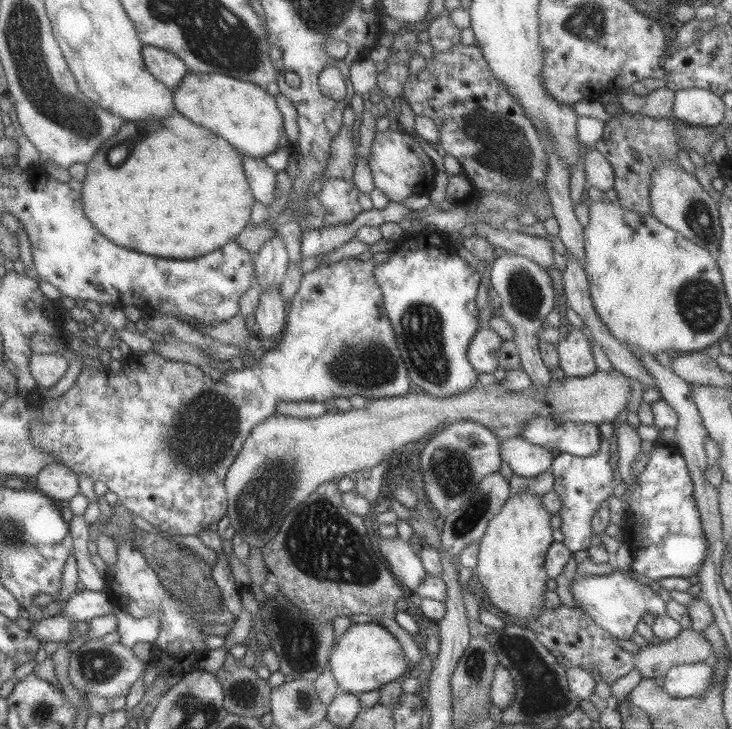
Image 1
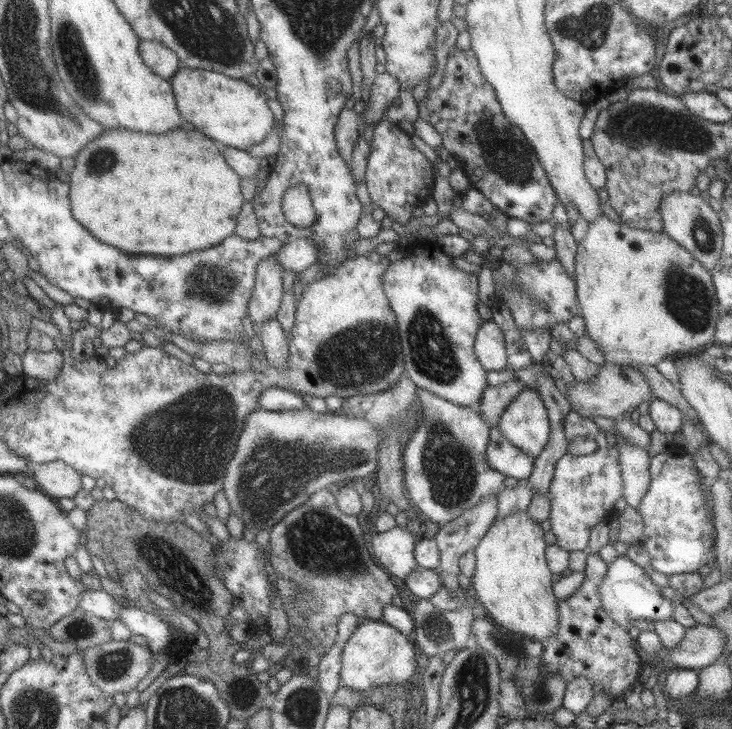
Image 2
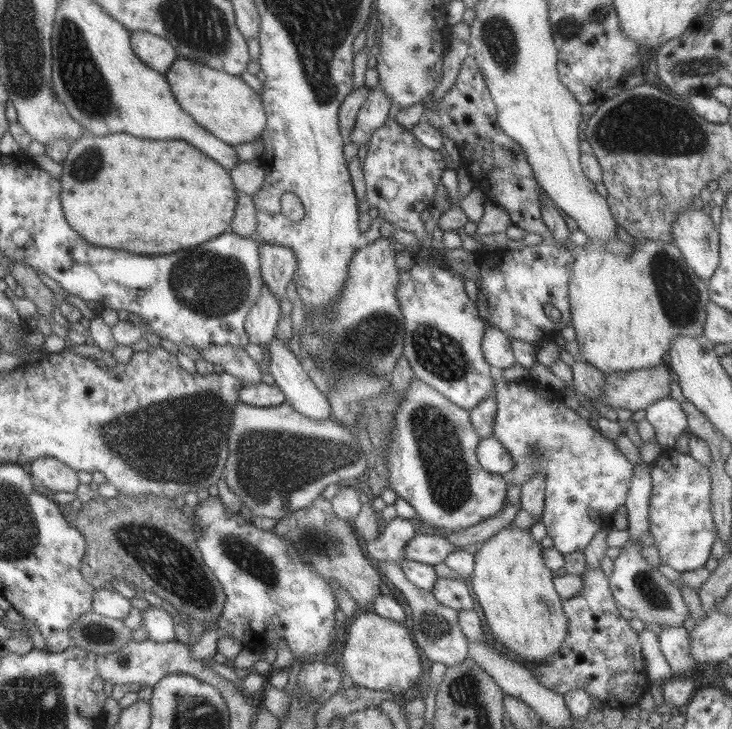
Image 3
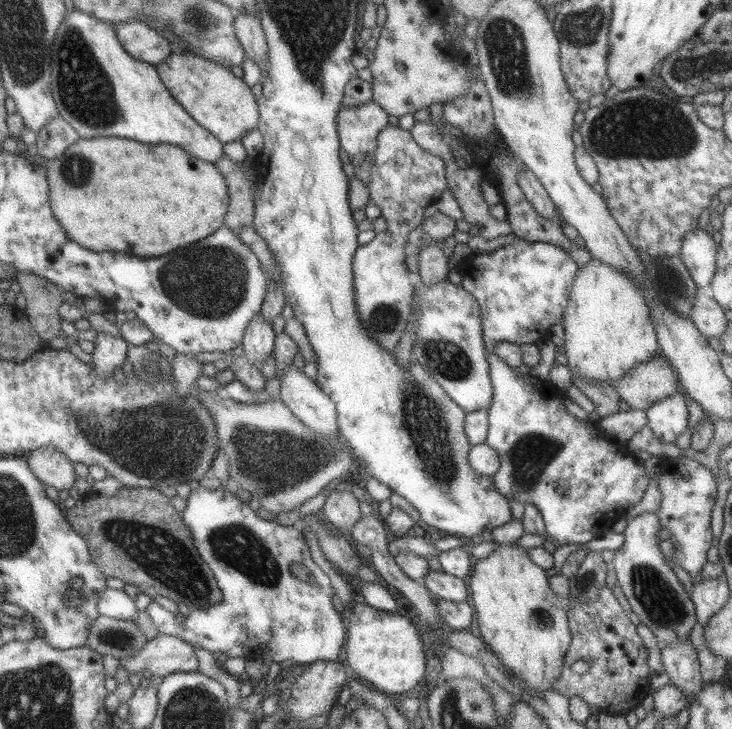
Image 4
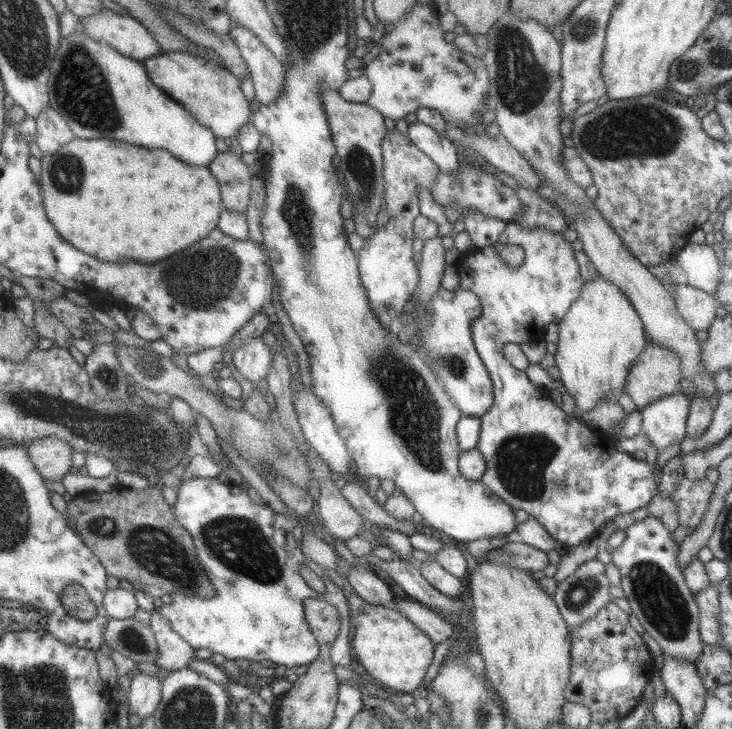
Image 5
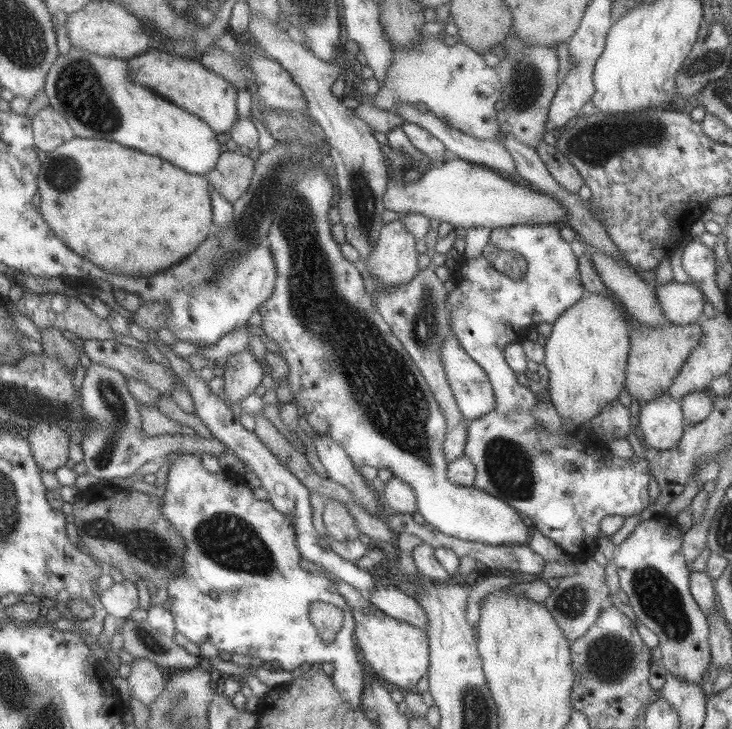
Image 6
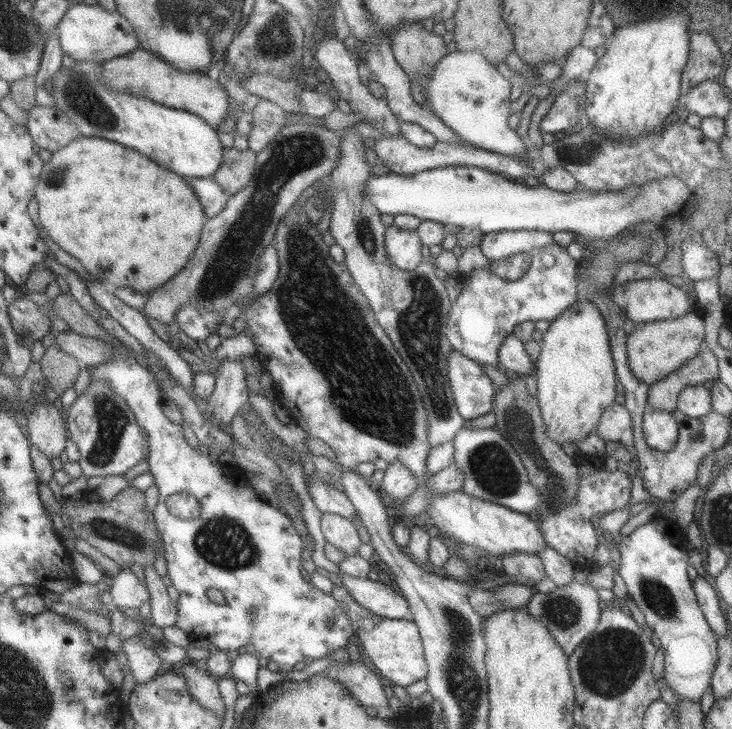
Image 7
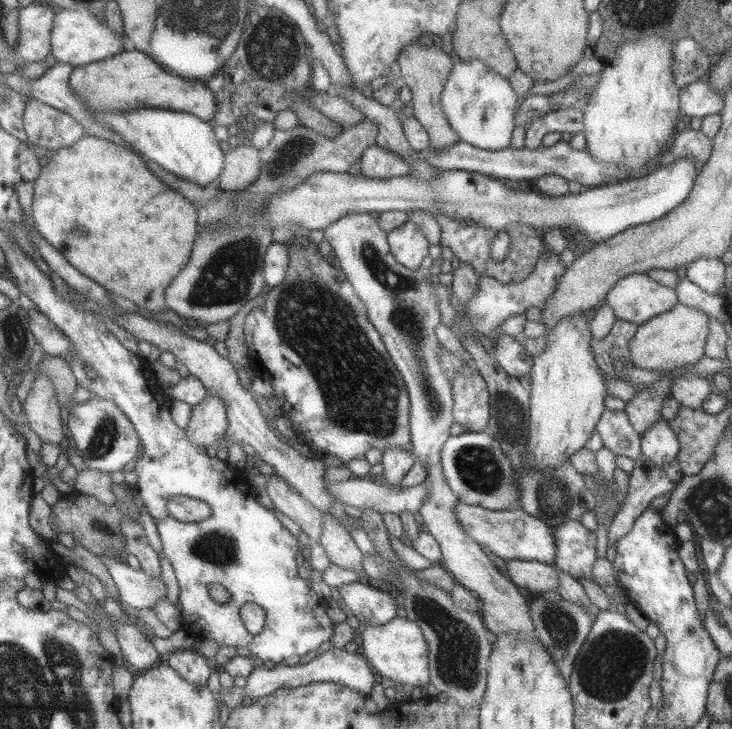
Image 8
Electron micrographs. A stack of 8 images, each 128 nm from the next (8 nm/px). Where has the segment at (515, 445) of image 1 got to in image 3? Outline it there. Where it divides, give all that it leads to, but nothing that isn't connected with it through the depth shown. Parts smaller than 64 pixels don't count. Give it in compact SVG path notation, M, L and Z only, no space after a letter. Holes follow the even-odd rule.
M493 436L481 439L475 449L479 466L489 473L505 475L513 468L509 453Z

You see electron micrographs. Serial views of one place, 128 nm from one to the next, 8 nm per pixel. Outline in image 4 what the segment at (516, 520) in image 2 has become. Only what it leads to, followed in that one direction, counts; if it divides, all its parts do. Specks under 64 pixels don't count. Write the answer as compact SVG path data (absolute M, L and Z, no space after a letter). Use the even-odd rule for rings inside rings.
M515 541L498 545L487 557L477 559L473 573L468 576L481 640L498 656L506 672L520 680L528 690L552 690L552 682L560 675L571 640L564 601L549 588L545 571L529 560L523 547L517 546Z

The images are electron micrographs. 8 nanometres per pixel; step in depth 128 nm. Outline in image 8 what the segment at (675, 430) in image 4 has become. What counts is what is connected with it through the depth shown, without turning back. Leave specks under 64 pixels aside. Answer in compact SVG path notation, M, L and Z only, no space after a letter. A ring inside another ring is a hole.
M662 418L654 422L640 437L640 454L658 468L667 466L679 452L679 443Z

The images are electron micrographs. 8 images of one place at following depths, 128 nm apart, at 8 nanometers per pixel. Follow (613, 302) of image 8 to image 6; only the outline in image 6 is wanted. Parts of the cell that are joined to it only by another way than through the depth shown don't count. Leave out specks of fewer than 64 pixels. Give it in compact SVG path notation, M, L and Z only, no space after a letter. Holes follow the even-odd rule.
M670 281L655 283L653 289L664 319L673 325L691 324L703 314L706 300L695 284Z

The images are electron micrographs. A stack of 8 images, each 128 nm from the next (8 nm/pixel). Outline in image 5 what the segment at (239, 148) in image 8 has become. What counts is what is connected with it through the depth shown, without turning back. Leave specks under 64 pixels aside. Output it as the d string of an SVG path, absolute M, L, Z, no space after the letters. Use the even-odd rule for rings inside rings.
M229 150L218 152L207 168L217 181L224 208L244 213L249 204L251 174L240 156Z

